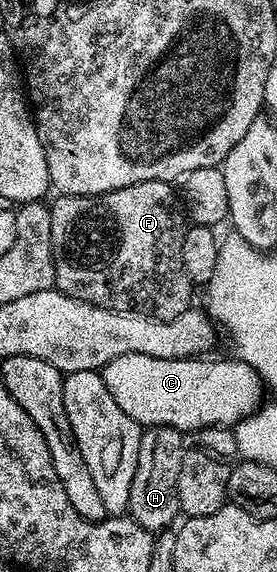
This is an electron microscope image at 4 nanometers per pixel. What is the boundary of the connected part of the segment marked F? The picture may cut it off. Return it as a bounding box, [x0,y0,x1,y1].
[50,181,194,321]

